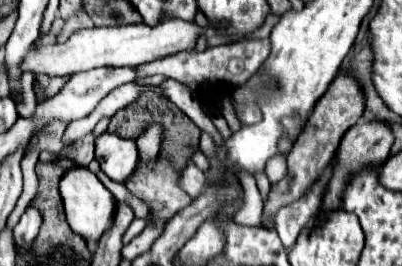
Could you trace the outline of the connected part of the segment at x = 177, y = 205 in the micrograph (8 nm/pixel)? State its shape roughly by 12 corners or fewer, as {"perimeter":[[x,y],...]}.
{"perimeter":[[165,158],[139,162],[127,190],[149,206],[149,222],[191,204]]}

